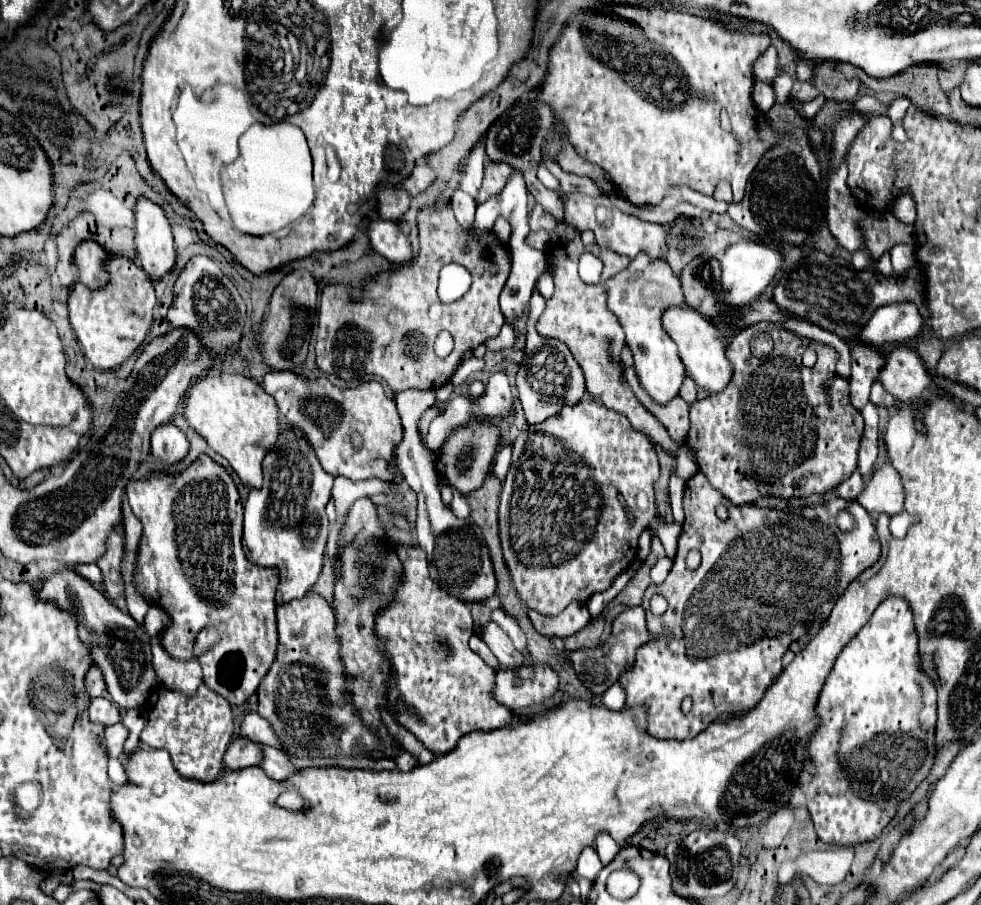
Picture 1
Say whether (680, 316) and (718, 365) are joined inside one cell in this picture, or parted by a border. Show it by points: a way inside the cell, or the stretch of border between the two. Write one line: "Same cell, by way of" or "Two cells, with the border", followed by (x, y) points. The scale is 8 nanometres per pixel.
Same cell, by way of (698, 342)

